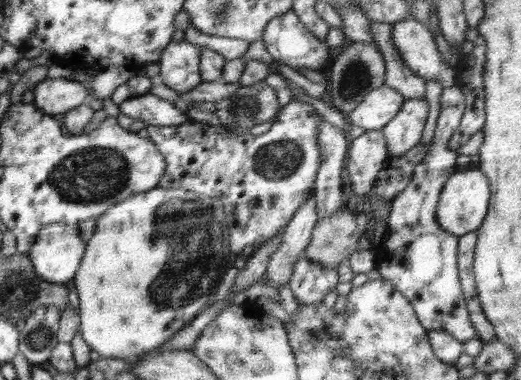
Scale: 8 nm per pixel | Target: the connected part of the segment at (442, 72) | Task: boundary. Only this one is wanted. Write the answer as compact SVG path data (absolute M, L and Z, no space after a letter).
M416 19L392 24L391 40L406 66L416 75L440 82L442 88L456 85L456 69L442 58L431 30Z

